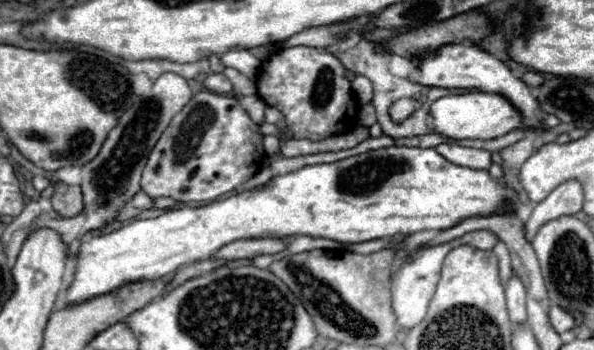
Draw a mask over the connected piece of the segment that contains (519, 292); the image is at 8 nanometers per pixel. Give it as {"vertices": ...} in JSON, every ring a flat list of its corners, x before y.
{"vertices":[[513,273,513,277,505,285,505,297,507,297,507,309,513,323,523,323,527,319,525,313,525,285,523,281]]}

